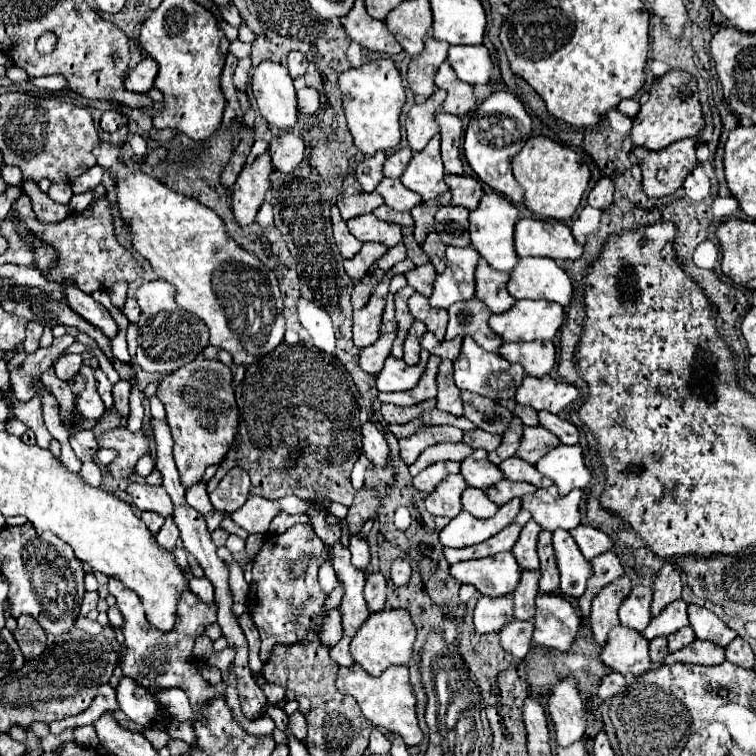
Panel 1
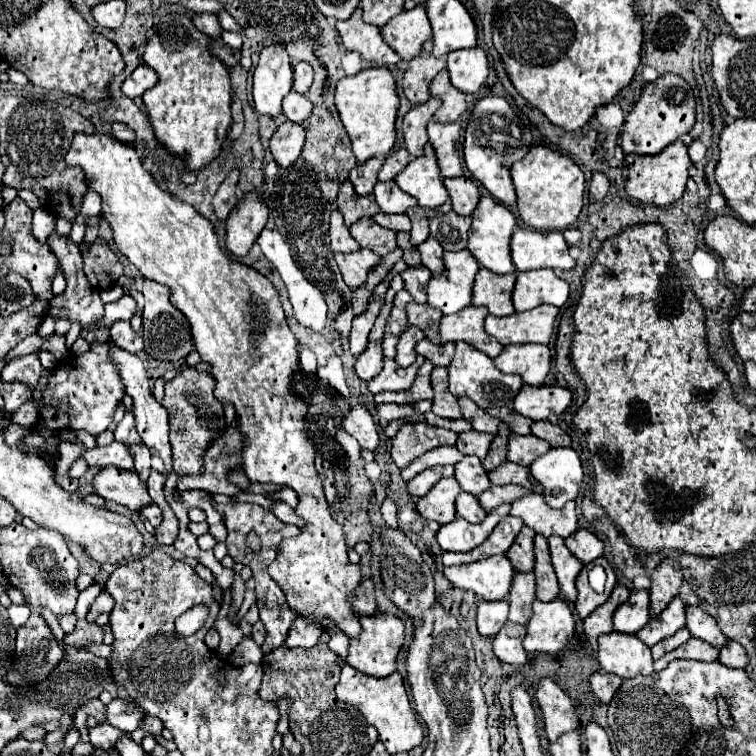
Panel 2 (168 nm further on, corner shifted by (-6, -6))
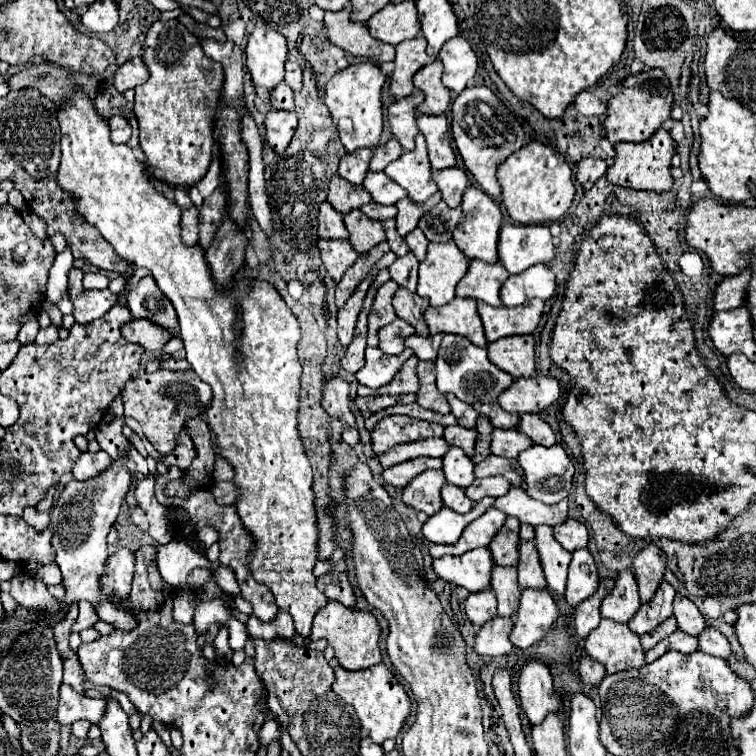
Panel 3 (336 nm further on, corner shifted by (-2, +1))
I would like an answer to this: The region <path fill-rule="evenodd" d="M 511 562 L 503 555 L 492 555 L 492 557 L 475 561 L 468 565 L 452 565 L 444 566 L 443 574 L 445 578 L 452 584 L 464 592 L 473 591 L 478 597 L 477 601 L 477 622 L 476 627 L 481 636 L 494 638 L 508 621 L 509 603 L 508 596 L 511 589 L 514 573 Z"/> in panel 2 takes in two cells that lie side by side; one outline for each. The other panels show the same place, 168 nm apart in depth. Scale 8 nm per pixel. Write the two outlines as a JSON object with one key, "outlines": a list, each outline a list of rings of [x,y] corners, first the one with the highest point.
{"outlines":[[[[505,554],[492,555],[468,565],[444,566],[443,570],[452,586],[464,592],[473,591],[485,602],[508,600],[515,572]]],[[[508,600],[494,602],[477,601],[476,627],[481,636],[494,638],[508,621]]]]}

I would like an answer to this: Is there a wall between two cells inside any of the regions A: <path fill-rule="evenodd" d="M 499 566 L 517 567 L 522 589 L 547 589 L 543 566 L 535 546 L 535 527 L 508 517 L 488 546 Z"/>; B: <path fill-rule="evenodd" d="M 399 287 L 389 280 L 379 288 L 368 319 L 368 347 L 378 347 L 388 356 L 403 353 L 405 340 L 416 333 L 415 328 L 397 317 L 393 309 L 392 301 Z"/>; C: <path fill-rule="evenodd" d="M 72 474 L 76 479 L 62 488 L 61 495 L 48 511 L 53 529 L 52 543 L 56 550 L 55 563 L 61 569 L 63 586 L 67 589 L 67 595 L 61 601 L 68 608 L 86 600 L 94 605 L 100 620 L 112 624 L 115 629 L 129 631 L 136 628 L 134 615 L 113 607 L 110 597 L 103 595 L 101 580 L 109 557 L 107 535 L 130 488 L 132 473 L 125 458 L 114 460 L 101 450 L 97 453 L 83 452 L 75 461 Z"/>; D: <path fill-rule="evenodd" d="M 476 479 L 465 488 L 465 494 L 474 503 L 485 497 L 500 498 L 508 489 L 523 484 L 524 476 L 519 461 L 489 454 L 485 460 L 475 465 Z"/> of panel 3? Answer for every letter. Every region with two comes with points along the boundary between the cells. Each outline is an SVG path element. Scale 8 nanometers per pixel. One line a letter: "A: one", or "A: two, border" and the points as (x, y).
A: two, border (522, 523), (518, 532), (518, 561), (516, 566)
B: two, border (398, 317), (395, 317), (378, 332), (378, 347)
C: two, border (114, 460), (101, 474), (94, 478), (87, 480), (75, 479)
D: two, border (476, 479), (494, 475), (503, 476), (512, 486)

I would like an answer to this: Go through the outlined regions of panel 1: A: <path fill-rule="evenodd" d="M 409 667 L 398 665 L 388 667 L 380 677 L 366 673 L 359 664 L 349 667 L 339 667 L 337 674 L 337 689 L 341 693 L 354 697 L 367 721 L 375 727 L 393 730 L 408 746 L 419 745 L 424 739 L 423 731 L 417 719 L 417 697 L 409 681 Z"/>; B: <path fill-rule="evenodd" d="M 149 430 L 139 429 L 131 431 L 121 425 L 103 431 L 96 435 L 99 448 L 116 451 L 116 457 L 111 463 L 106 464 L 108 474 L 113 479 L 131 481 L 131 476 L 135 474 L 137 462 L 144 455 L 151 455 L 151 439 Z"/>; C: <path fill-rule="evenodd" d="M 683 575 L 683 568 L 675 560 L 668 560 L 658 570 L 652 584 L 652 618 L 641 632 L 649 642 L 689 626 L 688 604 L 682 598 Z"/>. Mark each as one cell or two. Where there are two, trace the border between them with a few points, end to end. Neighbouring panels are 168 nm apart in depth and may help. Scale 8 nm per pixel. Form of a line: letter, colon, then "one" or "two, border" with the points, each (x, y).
A: one
B: one
C: two, border (681, 598), (673, 600), (656, 616), (652, 617)

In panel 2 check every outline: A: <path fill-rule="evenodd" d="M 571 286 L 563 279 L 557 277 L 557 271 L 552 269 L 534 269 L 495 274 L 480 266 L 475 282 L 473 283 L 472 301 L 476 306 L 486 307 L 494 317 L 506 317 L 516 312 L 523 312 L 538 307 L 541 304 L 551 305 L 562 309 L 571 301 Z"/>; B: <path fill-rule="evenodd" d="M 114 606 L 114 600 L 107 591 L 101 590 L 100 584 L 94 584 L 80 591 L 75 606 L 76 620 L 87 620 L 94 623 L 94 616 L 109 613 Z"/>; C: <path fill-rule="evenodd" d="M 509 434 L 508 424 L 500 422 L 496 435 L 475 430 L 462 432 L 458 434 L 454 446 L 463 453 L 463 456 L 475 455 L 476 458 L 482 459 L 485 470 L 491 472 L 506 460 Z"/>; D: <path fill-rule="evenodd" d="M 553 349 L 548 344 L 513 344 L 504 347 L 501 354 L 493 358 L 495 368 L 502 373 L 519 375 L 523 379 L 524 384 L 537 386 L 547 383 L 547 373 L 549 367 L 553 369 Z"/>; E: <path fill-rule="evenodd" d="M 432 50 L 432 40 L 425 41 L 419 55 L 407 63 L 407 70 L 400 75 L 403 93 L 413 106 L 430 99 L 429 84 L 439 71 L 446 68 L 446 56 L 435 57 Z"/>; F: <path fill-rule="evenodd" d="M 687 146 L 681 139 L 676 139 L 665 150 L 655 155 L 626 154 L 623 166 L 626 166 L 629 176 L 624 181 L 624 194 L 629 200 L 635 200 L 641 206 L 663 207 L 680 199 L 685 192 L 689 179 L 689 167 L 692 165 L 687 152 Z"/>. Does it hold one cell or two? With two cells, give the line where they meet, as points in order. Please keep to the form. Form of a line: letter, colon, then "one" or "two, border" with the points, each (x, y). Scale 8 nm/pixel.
A: two, border (517, 272), (511, 293), (512, 307), (516, 311)
B: two, border (102, 590), (90, 604), (85, 615), (86, 619)
C: two, border (494, 435), (489, 449), (482, 460)
D: one
E: one
F: one

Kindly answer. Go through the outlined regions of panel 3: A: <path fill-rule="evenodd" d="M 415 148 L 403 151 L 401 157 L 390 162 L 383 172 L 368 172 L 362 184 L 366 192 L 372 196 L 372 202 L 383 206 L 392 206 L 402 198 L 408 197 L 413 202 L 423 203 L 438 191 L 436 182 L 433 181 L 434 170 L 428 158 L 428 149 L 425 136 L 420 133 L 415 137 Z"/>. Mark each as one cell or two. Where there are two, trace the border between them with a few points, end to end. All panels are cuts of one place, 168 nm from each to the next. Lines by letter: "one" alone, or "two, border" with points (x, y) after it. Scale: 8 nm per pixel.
A: two, border (383, 171), (400, 185), (408, 196)

